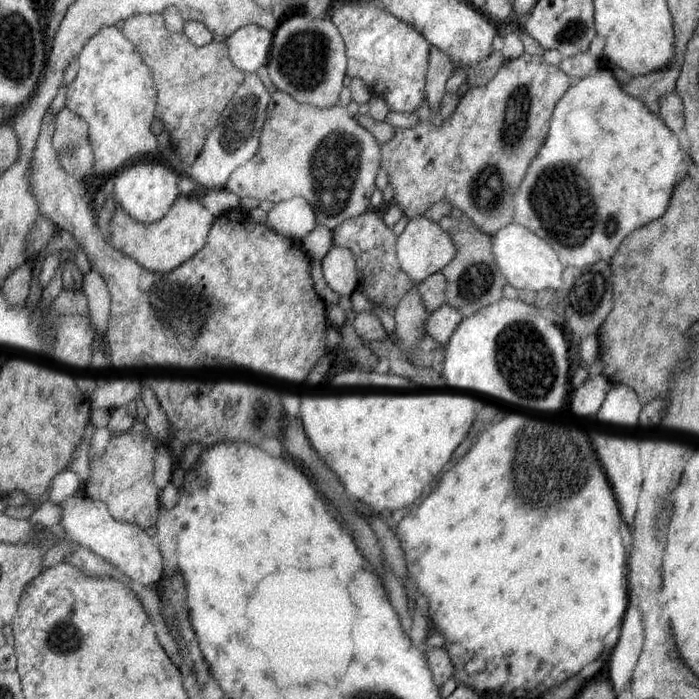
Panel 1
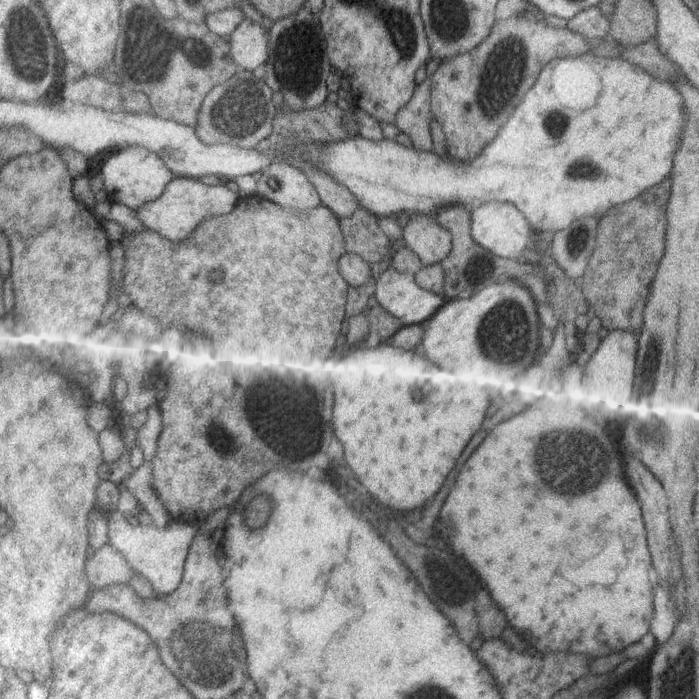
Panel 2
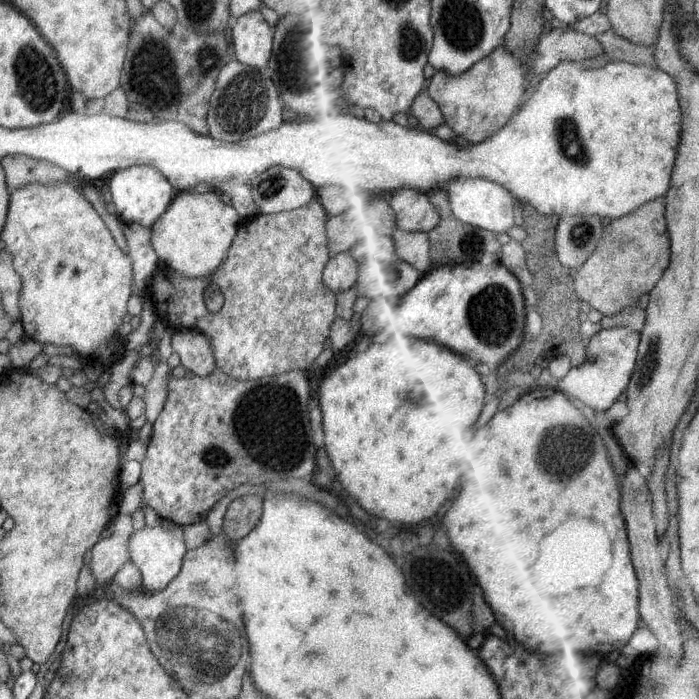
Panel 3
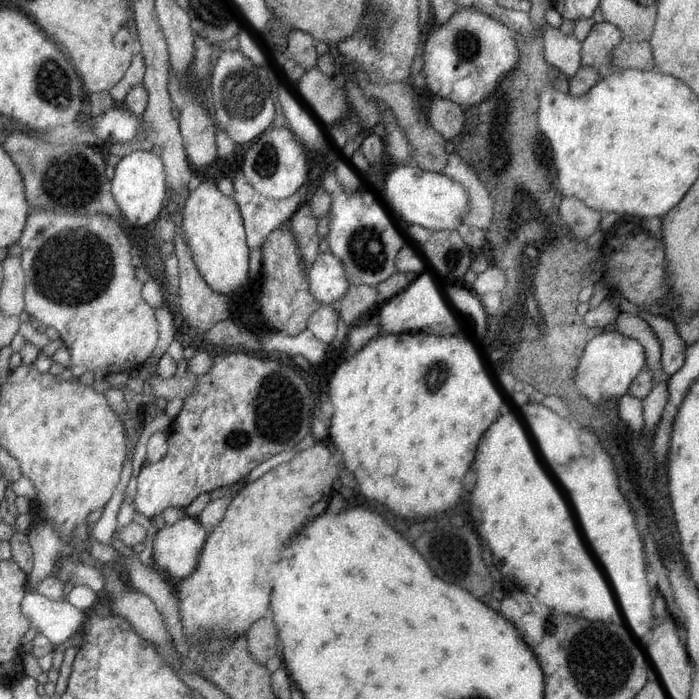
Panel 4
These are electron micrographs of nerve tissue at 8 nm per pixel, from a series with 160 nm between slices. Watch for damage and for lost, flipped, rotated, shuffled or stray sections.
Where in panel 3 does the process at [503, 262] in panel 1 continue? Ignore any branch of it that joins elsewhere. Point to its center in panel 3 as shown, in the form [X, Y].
[482, 204]

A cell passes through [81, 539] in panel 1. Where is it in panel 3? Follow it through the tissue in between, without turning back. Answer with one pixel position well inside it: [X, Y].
[159, 552]

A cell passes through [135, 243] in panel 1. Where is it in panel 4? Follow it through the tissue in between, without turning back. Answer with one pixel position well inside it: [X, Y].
[213, 224]

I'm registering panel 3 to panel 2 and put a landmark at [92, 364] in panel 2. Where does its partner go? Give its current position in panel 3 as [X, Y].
[101, 379]

